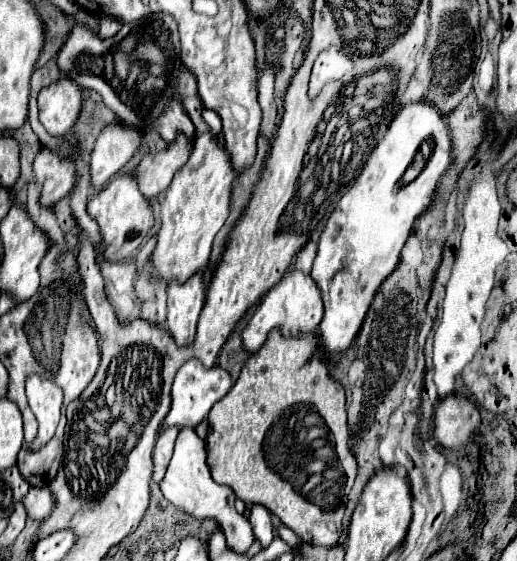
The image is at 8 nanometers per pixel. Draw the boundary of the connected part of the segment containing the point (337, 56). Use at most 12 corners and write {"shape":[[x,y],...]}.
{"shape":[[322,52],[314,64],[310,98],[328,82],[346,84],[352,66],[342,52]]}

